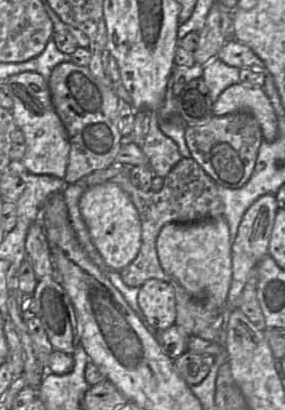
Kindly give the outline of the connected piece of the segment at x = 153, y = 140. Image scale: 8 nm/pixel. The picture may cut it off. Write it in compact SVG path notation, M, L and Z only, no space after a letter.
M151 115L149 130L141 148L153 174L162 178L182 158L177 144L159 129L157 115Z

